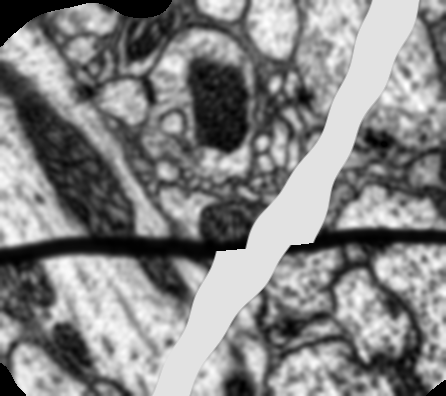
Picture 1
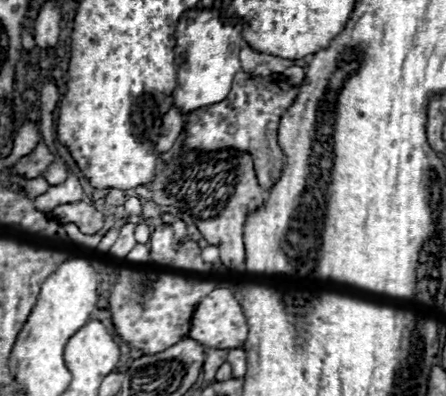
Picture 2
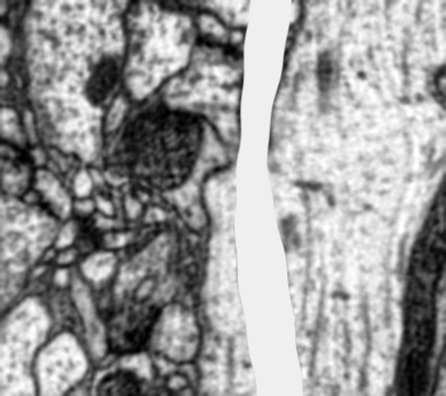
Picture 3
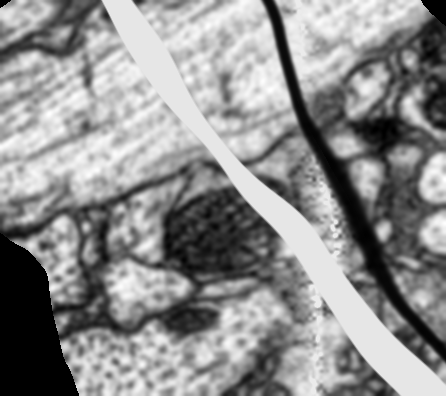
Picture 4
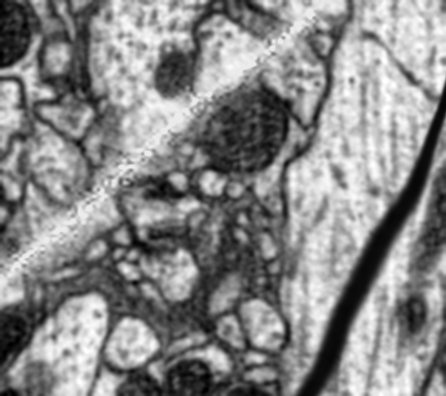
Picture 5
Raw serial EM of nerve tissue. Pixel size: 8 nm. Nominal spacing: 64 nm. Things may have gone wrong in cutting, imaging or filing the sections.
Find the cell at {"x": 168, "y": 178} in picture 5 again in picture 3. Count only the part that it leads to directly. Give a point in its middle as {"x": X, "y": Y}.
{"x": 104, "y": 205}

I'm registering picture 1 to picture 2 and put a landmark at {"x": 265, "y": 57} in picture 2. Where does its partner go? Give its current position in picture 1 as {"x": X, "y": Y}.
{"x": 319, "y": 338}

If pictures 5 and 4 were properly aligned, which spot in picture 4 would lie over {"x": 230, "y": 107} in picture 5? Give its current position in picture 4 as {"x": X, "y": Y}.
{"x": 198, "y": 265}

